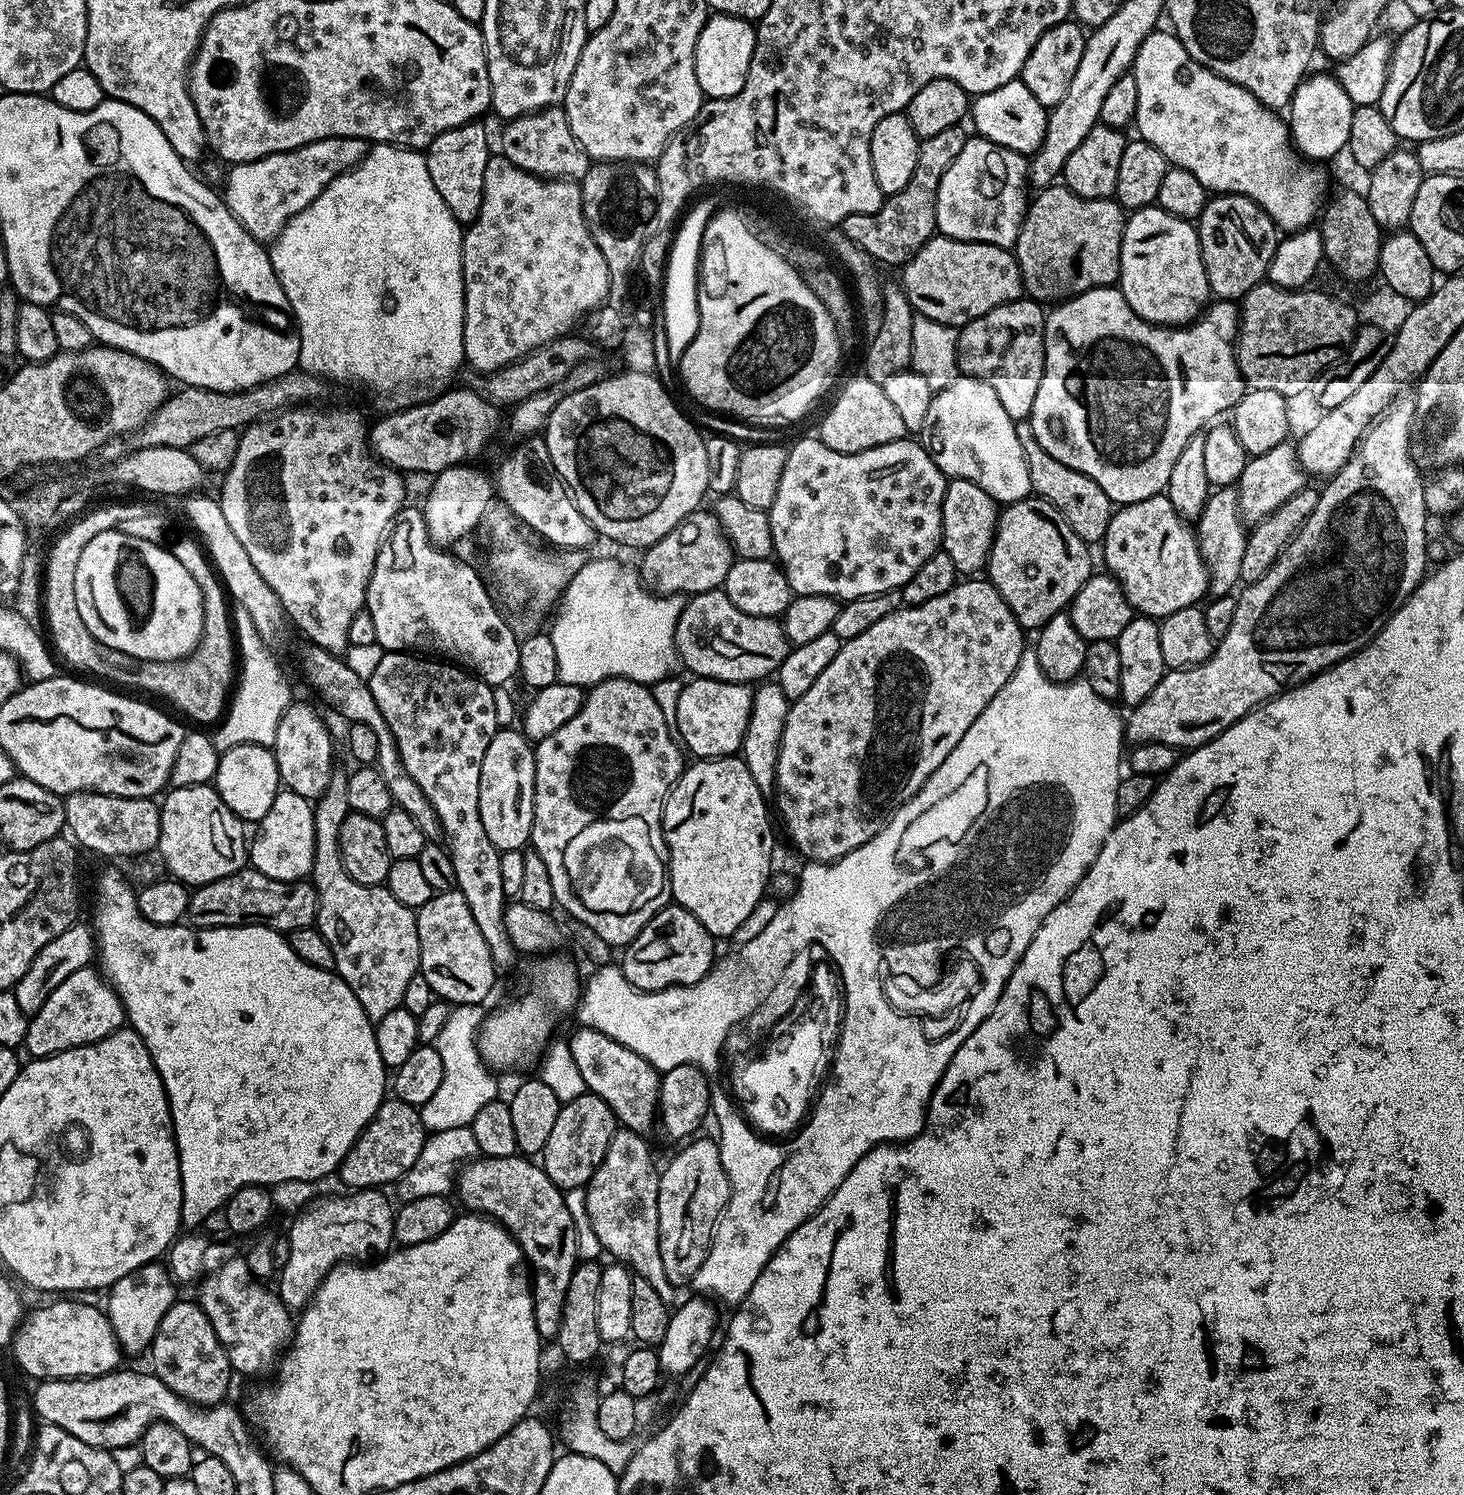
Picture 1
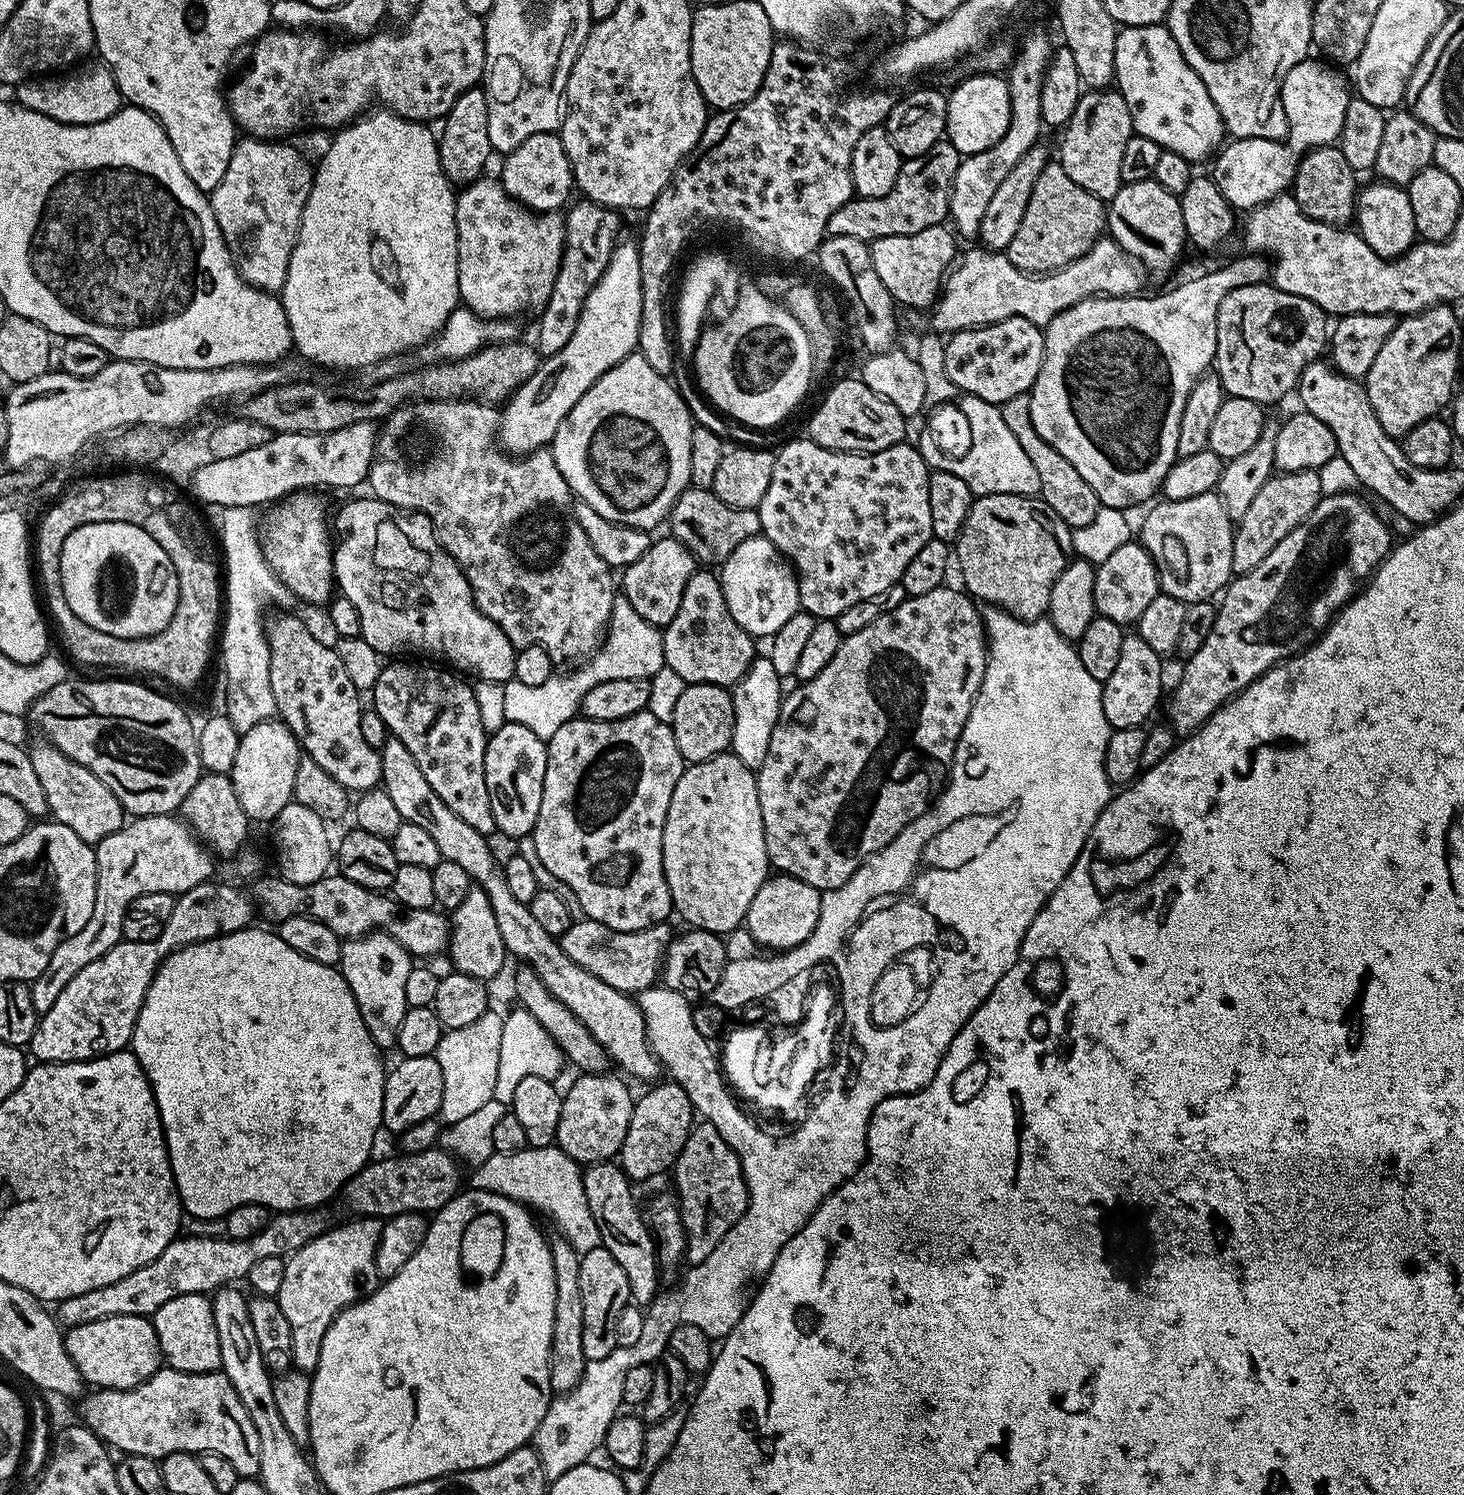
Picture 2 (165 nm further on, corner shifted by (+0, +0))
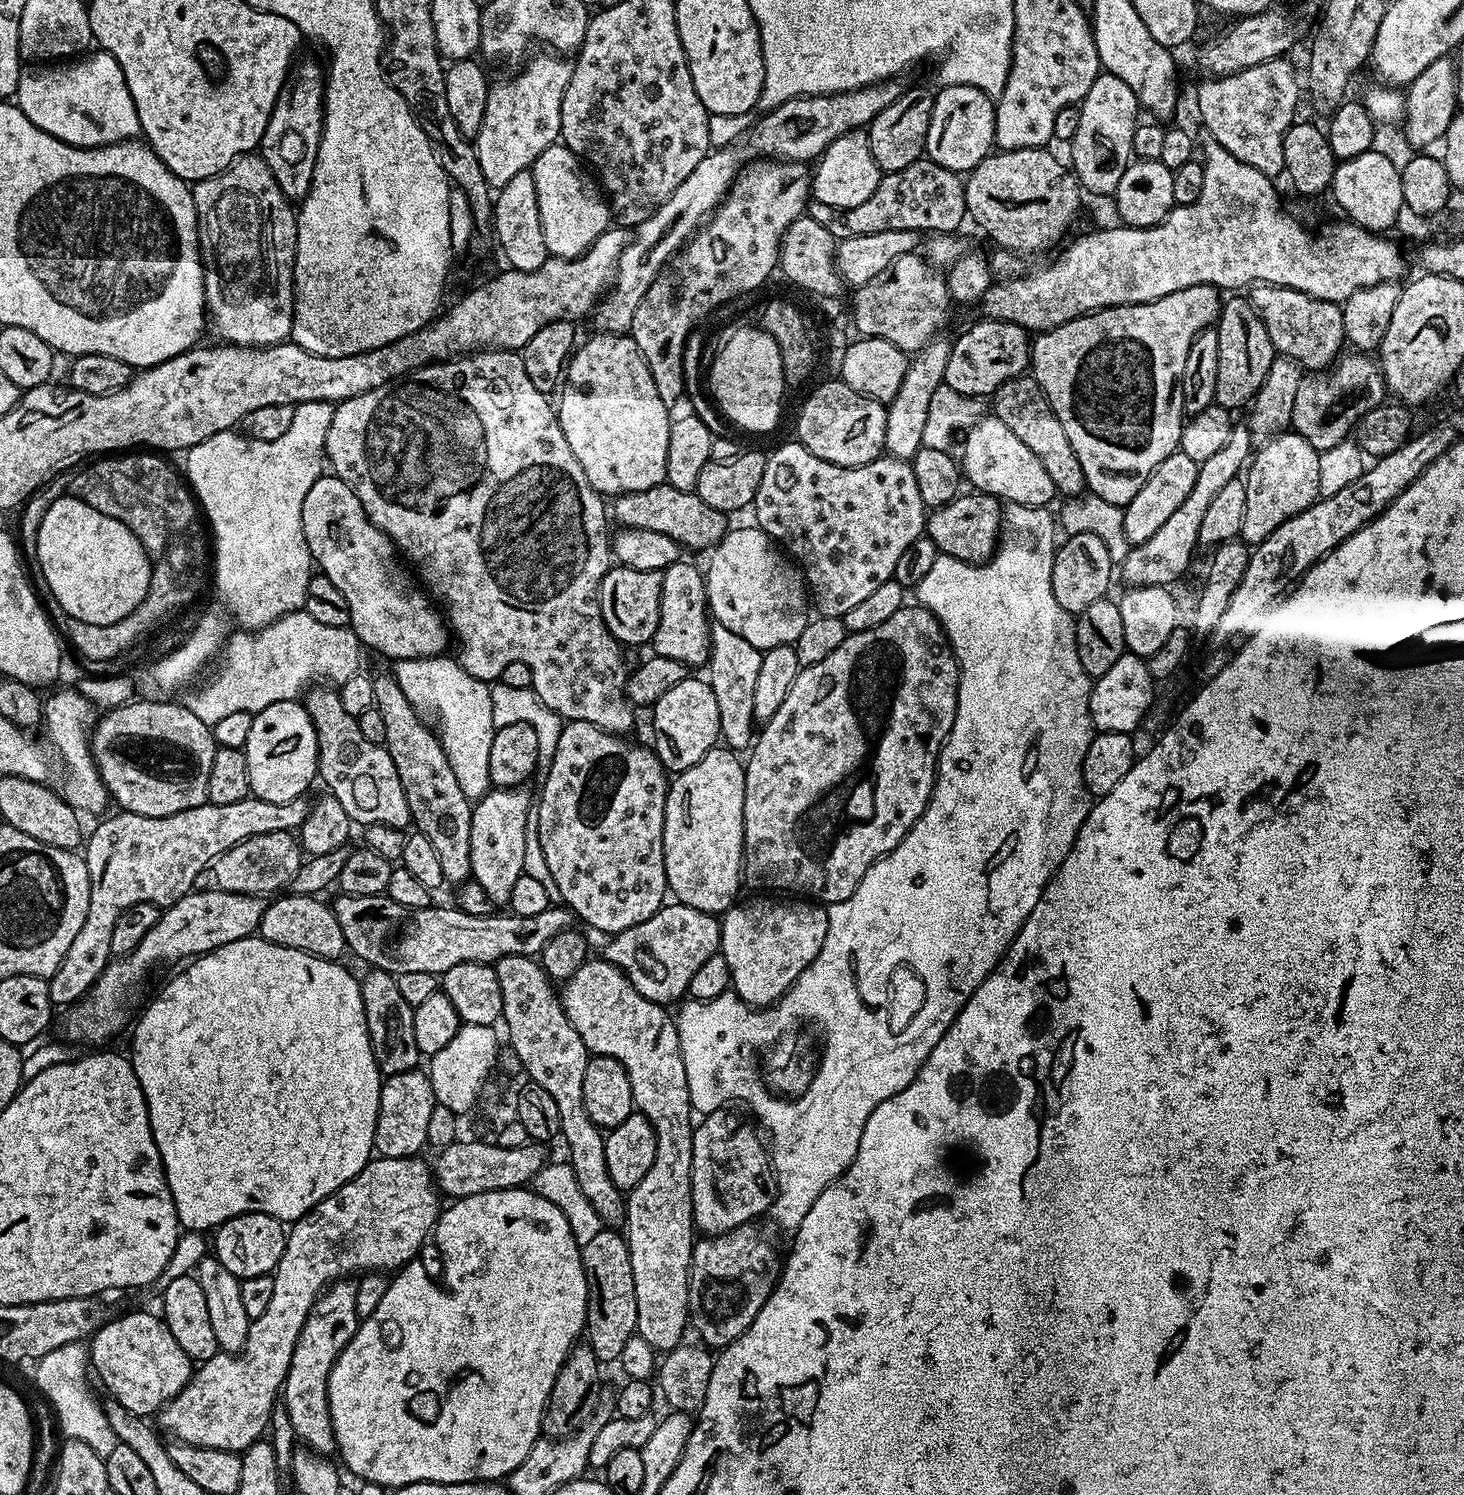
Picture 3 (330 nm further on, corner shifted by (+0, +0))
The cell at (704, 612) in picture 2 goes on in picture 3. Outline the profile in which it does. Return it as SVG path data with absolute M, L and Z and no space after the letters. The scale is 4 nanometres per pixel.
M681 558L664 569L663 574L662 606L658 618L658 630L650 645L651 651L662 658L674 658L674 662L682 662L689 666L707 665L712 641L705 573L701 569L699 572L687 558Z

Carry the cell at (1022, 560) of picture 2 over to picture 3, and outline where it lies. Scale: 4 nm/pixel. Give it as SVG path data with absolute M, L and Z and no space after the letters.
M961 494L946 506L931 509L926 516L926 535L934 542L937 553L953 556L967 564L982 564L987 562L996 550L998 537L1002 531L1002 504L994 496L971 495Z

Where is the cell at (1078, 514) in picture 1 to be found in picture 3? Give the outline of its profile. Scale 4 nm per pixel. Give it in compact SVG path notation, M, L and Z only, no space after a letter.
M1025 374L1010 378L1010 382L992 393L990 408L998 419L1006 422L1006 427L1021 442L1026 442L1026 446L1030 446L1030 450L1038 454L1038 462L1042 462L1046 474L1050 474L1050 482L1054 482L1061 497L1079 497L1085 491L1082 462L1078 462L1078 454L1074 454L1074 446L1070 446L1070 438L1066 438L1066 430L1062 430L1062 422L1058 422L1058 414L1054 414L1035 375Z

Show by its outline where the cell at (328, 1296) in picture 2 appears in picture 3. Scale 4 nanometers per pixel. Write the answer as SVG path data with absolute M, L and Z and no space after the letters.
M341 1278L335 1284L329 1284L320 1293L316 1304L308 1311L306 1322L298 1334L298 1342L294 1342L294 1354L290 1358L288 1373L284 1379L282 1399L286 1410L290 1414L290 1426L294 1426L294 1434L297 1441L303 1447L311 1448L313 1452L332 1454L336 1452L336 1439L334 1438L334 1426L330 1418L330 1406L328 1405L328 1379L330 1370L338 1358L338 1354L354 1338L354 1334L360 1328L361 1317L356 1314L356 1286L351 1279Z

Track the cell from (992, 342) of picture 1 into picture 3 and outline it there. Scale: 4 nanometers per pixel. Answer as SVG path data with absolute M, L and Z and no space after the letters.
M980 318L973 328L966 329L957 340L953 339L951 345L944 383L963 396L991 397L993 392L1010 382L1010 378L1023 376L1030 368L1029 333L1005 320Z

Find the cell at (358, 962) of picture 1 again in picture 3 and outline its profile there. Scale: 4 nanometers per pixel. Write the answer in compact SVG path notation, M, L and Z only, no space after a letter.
M372 968L360 980L360 993L366 1014L366 1026L372 1039L374 1062L381 1077L417 1071L419 1064L416 1063L421 1063L422 1057L418 1042L414 1042L413 1005L408 1004L406 998L402 998L396 976L380 968Z

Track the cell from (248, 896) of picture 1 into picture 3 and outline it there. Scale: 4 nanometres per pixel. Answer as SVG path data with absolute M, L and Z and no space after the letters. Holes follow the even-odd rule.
M347 894L337 895L336 901L331 901L330 907L333 914L338 918L342 926L344 943L349 953L353 952L360 960L365 960L368 966L380 968L384 972L390 972L396 976L402 974L442 974L450 970L450 966L458 966L458 962L478 962L479 964L495 965L496 961L503 956L530 956L539 957L540 951L554 938L554 934L562 934L567 928L573 927L574 913L567 906L549 906L542 910L542 914L533 916L471 916L461 908L449 906L449 908L413 908L406 911L398 902L394 902L388 895L379 896L350 896ZM404 920L404 952L392 952L388 945L388 939L400 928Z

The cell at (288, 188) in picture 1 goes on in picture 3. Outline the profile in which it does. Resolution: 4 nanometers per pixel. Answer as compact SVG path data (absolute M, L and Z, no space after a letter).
M249 154L240 157L231 168L225 168L219 176L212 176L208 180L198 180L191 185L192 201L196 207L196 229L200 243L200 258L206 265L206 288L204 303L207 315L210 317L210 328L216 331L217 341L228 346L241 348L269 348L272 344L285 343L292 335L292 309L294 307L294 273L296 271L296 218L297 209L293 201L288 200L278 190L278 182L270 174L259 155Z

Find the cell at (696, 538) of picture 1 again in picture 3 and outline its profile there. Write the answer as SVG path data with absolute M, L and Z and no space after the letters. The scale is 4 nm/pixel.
M623 566L609 567L608 573L600 583L600 609L602 618L617 644L651 645L654 634L658 630L663 577L663 572L654 570L634 570Z

